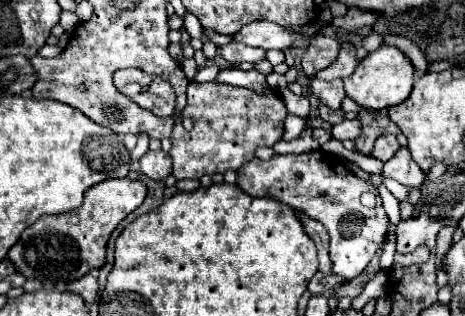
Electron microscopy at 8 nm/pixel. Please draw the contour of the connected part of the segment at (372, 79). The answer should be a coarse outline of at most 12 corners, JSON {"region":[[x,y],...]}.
{"region":[[379,46],[343,80],[369,110],[401,104],[415,68],[399,48]]}

